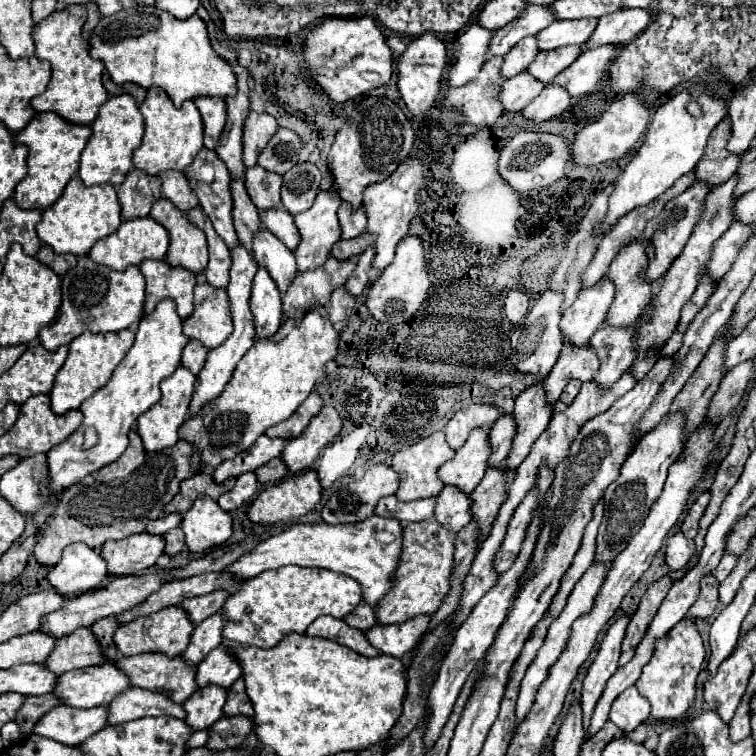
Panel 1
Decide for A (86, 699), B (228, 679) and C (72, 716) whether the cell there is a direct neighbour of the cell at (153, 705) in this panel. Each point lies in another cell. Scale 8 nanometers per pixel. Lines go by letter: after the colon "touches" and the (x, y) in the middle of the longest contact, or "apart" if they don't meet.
A: touches (116, 695)
B: apart
C: touches (107, 715)

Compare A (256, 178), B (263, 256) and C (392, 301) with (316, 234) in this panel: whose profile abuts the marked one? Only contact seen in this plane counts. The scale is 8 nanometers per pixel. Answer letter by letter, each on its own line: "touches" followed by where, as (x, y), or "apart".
A: apart
B: touches (295, 261)
C: apart

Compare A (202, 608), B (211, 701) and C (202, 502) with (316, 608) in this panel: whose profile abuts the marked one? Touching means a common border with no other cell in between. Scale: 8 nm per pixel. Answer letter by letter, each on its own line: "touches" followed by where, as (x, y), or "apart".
A: touches (224, 601)
B: apart
C: apart

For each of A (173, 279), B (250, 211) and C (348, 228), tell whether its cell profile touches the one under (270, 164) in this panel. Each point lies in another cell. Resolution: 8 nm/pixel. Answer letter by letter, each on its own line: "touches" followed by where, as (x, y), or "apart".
A: apart
B: apart
C: apart

